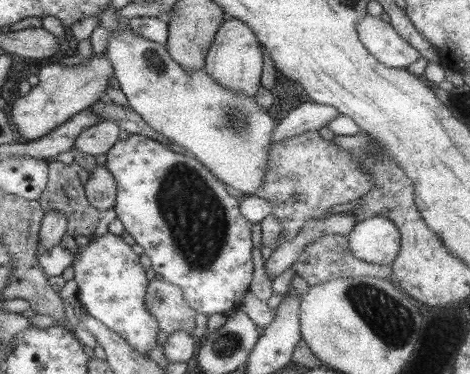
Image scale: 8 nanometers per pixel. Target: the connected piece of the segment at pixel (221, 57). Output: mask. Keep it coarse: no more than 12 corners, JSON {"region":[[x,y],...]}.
{"region":[[227,17],[202,69],[254,97],[262,53],[245,22]]}

